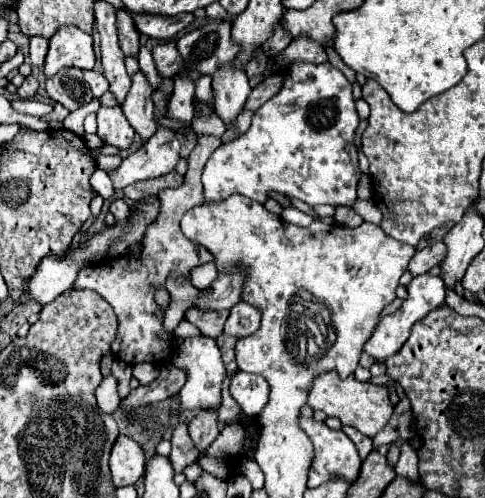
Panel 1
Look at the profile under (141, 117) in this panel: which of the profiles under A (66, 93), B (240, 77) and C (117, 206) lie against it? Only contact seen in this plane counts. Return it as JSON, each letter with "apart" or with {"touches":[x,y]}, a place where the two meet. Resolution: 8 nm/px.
{"A":"apart","B":"apart","C":"apart"}

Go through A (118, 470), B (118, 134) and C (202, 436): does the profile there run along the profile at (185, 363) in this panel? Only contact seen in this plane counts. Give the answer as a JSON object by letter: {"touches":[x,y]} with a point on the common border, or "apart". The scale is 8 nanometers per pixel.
{"A":"apart","B":"apart","C":{"touches":[207,410]}}

